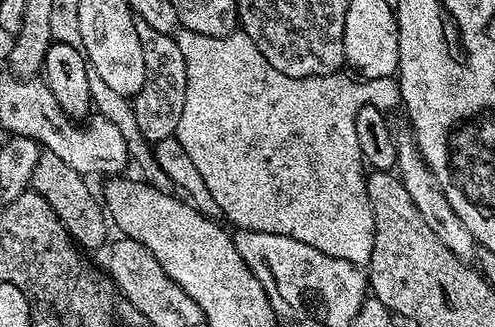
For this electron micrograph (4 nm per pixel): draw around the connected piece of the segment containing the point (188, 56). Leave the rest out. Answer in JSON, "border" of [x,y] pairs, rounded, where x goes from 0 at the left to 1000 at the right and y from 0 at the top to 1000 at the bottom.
{"border":[[[368,92],[356,119],[376,205],[372,349],[364,349],[356,419],[404,526],[446,657],[459,661],[475,700],[574,716],[671,789],[725,813],[745,810],[756,670],[739,578],[743,514],[719,422],[719,349],[727,349],[737,318],[774,336],[802,333],[812,303],[802,242],[786,232],[713,257],[699,226],[582,239],[582,226],[566,226],[566,214],[517,153],[517,128],[487,92],[463,110]]]}

